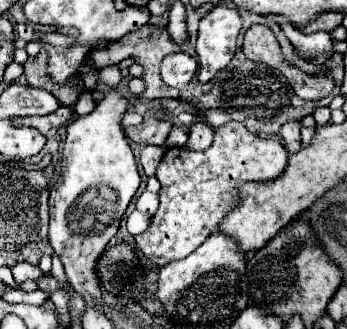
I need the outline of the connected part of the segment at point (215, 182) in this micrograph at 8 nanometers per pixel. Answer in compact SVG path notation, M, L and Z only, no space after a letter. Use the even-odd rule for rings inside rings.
M238 121L216 128L214 144L204 152L168 148L156 170L156 178L162 184L160 206L152 216L148 230L134 236L136 248L158 266L188 256L216 232L228 212L238 206L238 184L280 178L288 164L288 156L288 150L278 140L258 138Z

